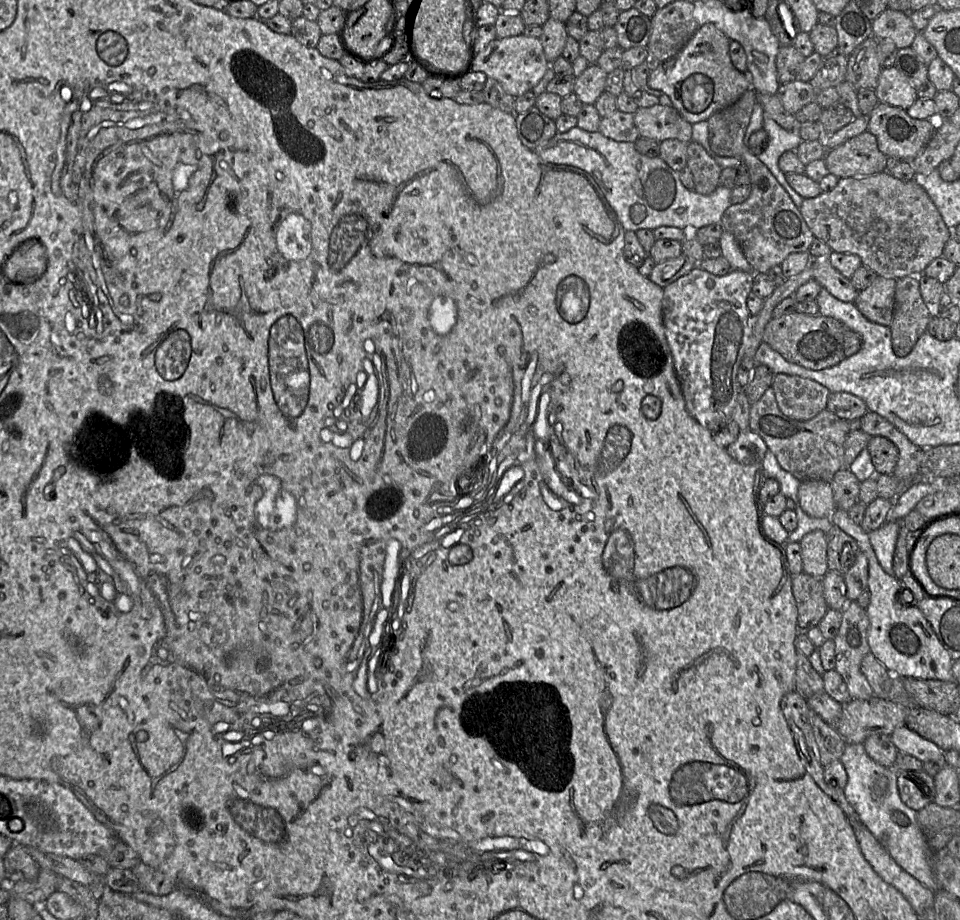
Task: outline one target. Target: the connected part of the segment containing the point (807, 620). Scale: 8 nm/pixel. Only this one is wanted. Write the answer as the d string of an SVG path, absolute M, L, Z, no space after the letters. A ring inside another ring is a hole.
M802 571L792 576L792 593L797 605L798 632L806 634L819 625L829 609L824 598L822 578Z

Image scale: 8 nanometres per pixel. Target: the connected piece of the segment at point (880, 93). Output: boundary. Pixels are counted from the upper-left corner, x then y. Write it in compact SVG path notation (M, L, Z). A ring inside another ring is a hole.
M893 66L882 68L874 91L880 103L903 110L907 110L918 99L916 89Z

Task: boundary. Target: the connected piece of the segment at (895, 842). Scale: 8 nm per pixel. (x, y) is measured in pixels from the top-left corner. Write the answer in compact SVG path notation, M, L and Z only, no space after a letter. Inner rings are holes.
M846 743L840 761L848 778L843 791L847 801L858 814L860 822L879 840L898 866L935 893L939 889L931 868L933 852L928 846L927 836L917 822L917 812L905 805L899 796L898 770L895 766L884 767L874 762L866 753L862 743ZM879 776L888 779L888 788L884 795L873 796L874 782Z

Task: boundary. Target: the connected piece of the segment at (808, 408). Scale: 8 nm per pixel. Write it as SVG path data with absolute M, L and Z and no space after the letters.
M776 374L771 387L780 411L790 419L808 421L827 408L829 390L810 379Z

